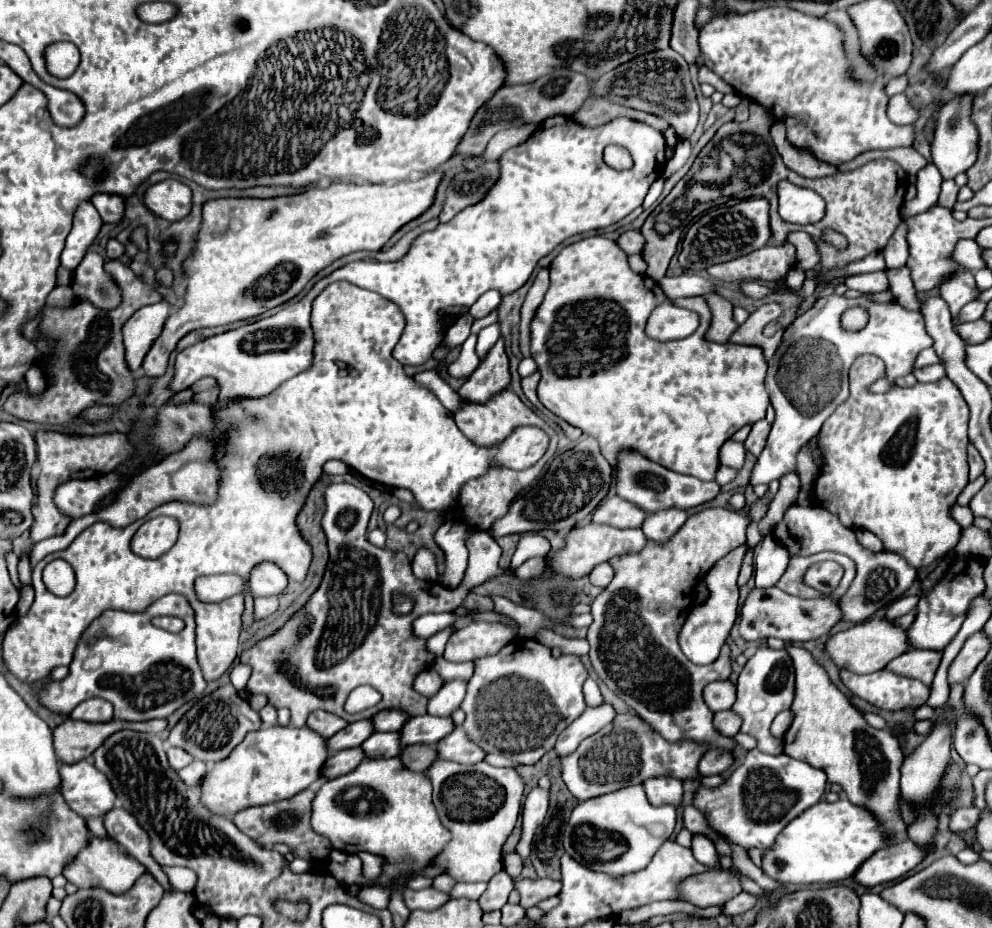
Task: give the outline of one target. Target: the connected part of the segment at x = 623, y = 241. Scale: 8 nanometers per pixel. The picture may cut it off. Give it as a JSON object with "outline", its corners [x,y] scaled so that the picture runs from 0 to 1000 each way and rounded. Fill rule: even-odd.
{"outline":[[[633,248],[623,256],[623,265],[635,276],[635,274],[643,274],[649,267],[649,254],[645,254],[643,248]]]}

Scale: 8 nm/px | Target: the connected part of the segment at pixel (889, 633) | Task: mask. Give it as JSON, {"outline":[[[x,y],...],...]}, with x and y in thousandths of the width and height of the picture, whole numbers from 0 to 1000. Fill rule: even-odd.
{"outline":[[[877,666],[877,668],[871,668],[859,677],[855,677],[855,679],[841,683],[835,690],[833,698],[845,720],[855,720],[857,724],[863,724],[863,726],[879,726],[879,724],[893,720],[895,711],[909,707],[919,696],[915,692],[915,681],[911,677],[903,675],[901,670],[897,670],[893,666],[889,666],[889,668]]]}

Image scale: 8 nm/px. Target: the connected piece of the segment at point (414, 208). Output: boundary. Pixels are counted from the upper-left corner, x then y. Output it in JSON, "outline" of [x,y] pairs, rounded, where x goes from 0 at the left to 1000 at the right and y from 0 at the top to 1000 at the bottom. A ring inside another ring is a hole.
{"outline":[[[438,185],[419,196],[403,196],[397,200],[389,198],[345,198],[337,196],[331,203],[313,203],[296,211],[278,213],[218,213],[204,222],[204,246],[196,274],[188,280],[185,291],[190,300],[190,310],[185,317],[185,330],[171,338],[165,349],[161,364],[153,371],[145,386],[143,399],[147,405],[163,405],[169,397],[171,379],[177,375],[179,366],[198,353],[226,351],[232,347],[256,343],[276,330],[282,330],[302,317],[313,300],[317,300],[325,289],[333,287],[337,280],[361,272],[361,269],[383,269],[395,252],[399,252],[407,241],[415,239],[427,231],[440,211],[440,203],[446,196],[448,185]]]}

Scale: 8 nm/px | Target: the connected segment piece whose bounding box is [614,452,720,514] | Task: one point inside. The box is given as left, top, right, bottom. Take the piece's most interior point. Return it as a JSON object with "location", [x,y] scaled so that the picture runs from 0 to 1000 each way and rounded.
{"location":[644,518]}

